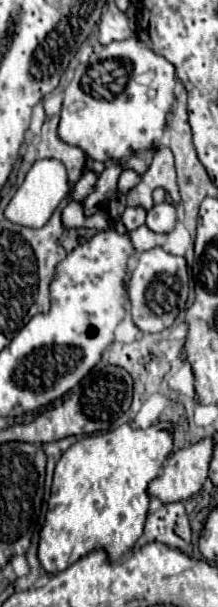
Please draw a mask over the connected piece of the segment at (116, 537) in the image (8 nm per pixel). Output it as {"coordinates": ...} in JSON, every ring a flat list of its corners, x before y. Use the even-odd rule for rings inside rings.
{"coordinates":[[123,424,119,428,92,435,94,436,85,436,83,440,75,442,59,458,55,466,51,496,47,502,47,516,39,532,39,548,37,548,39,564,47,574,57,574,69,568,81,556,99,548,103,548,107,552,109,562,115,564,129,548,133,548,133,544,141,536,147,518,147,506,149,506,147,484,153,478,157,478,163,462,167,460,173,448,171,432,157,430,157,426,151,426,147,430,133,430,129,424]]}

